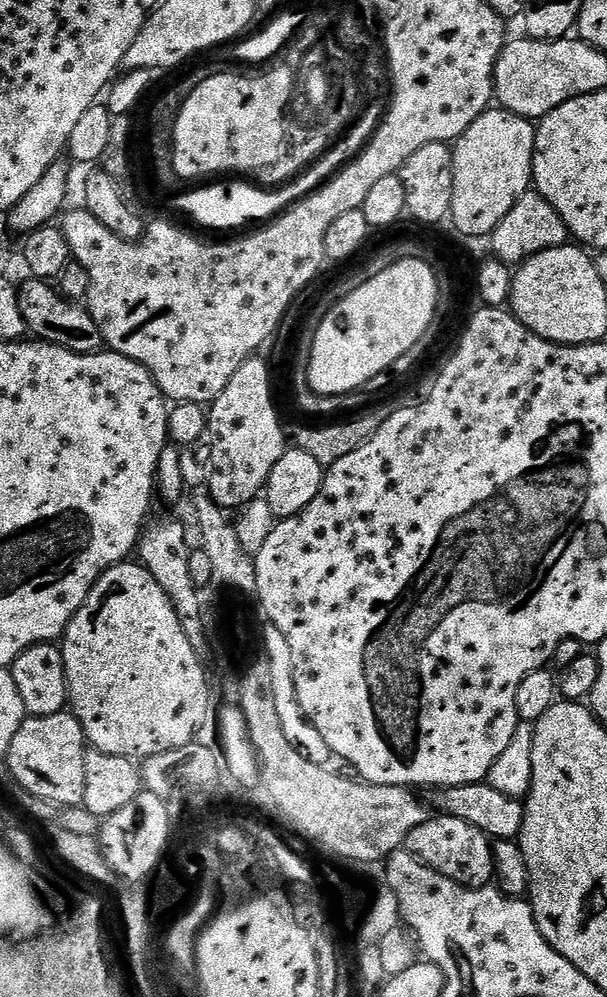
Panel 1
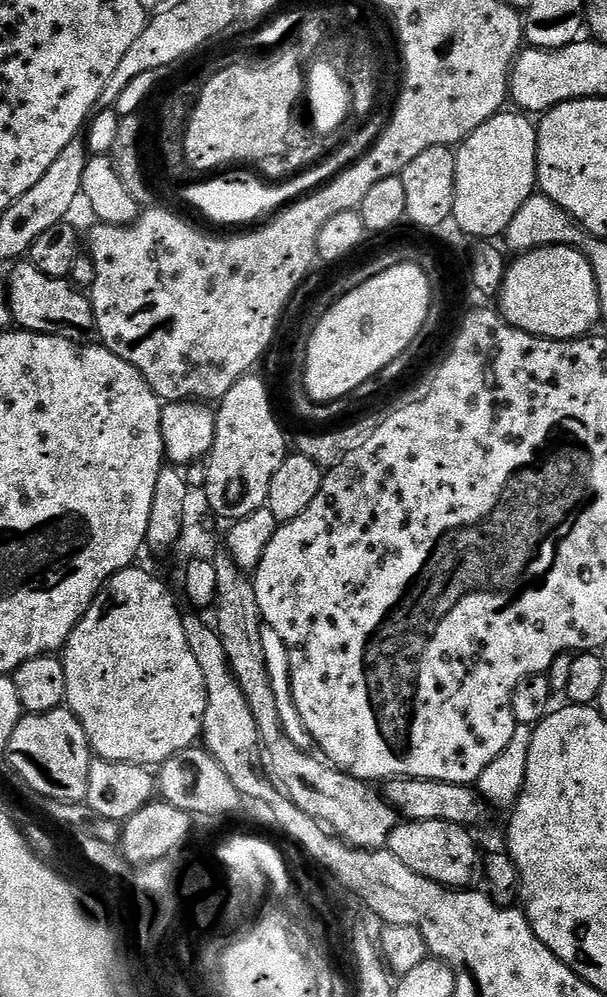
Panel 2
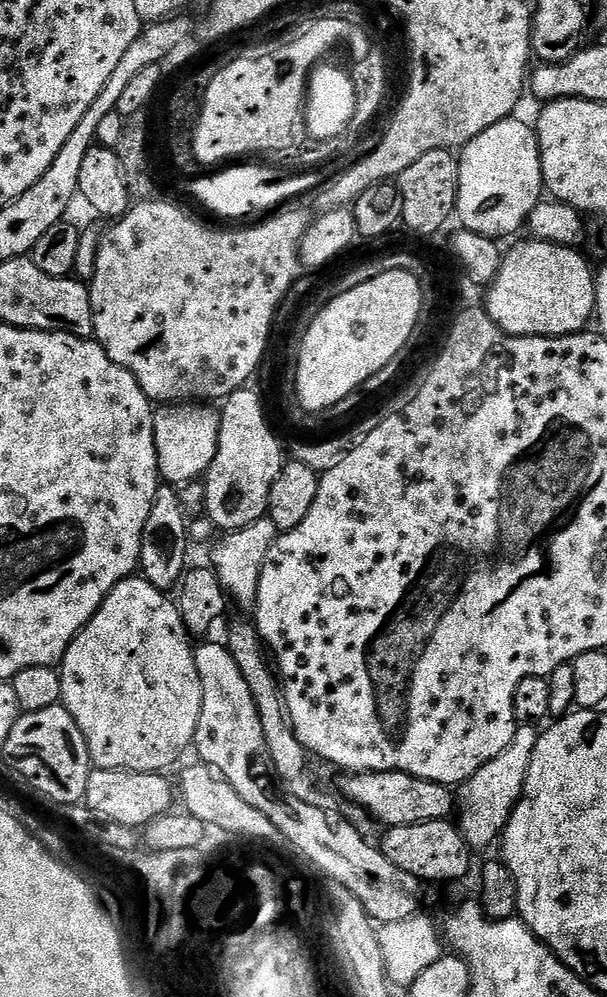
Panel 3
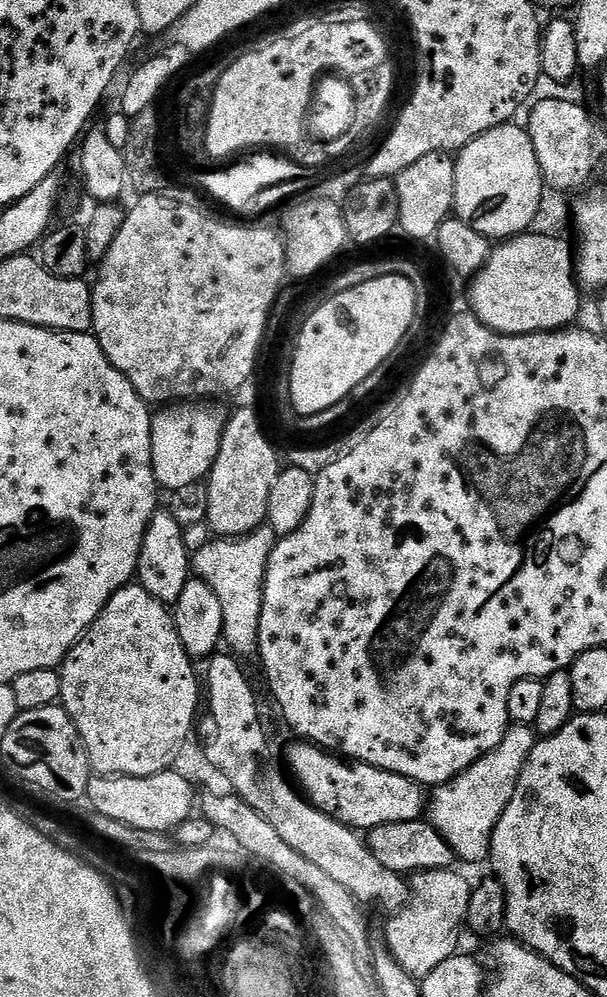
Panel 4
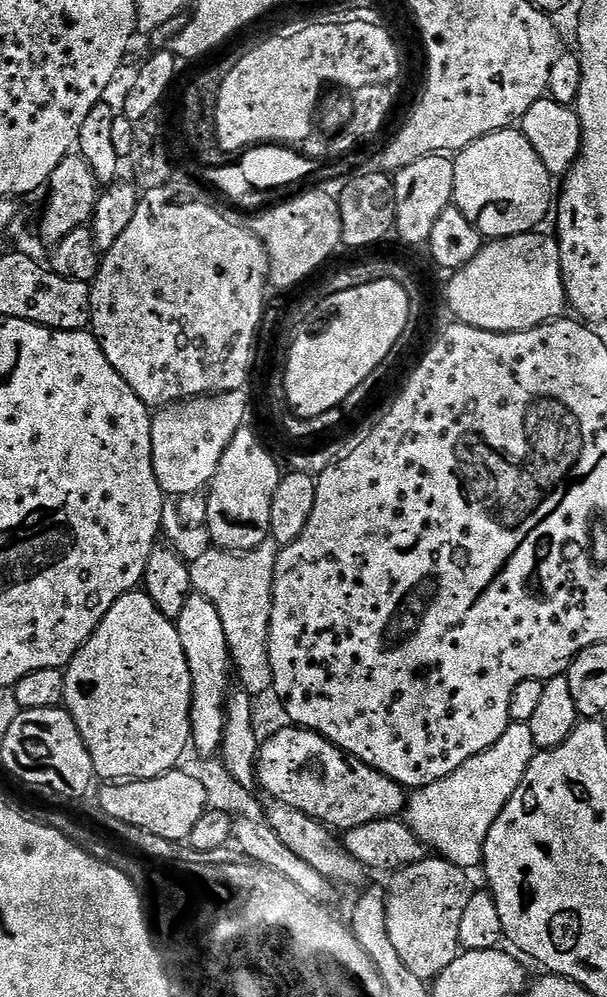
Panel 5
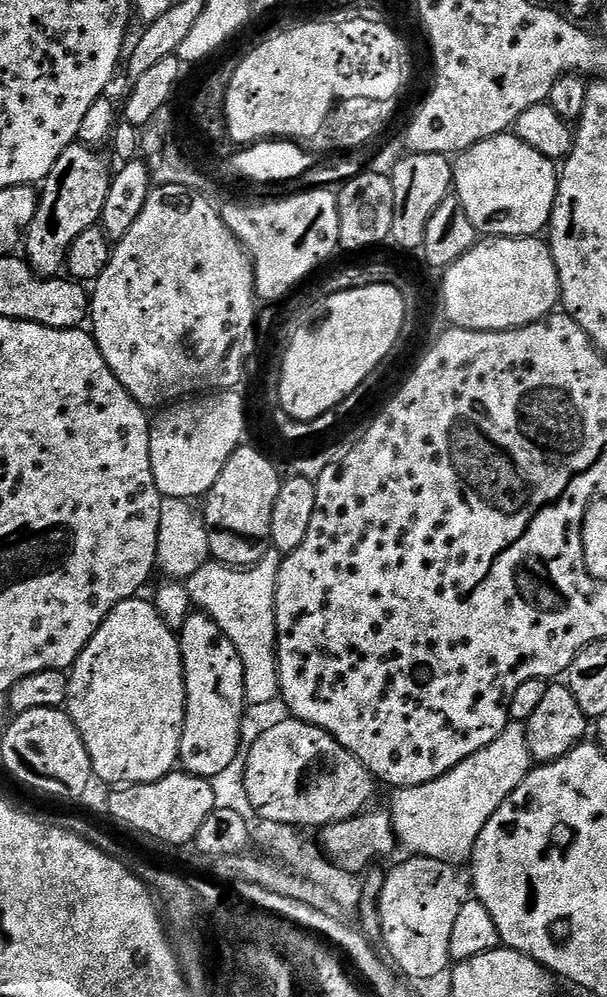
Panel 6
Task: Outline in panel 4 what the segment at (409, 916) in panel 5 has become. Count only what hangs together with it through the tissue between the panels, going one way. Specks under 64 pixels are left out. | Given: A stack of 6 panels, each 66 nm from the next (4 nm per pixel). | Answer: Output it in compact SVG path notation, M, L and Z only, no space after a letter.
M454 868L421 871L410 880L409 901L395 913L386 926L385 945L407 973L422 980L435 967L457 955L460 928L465 925L473 883Z

